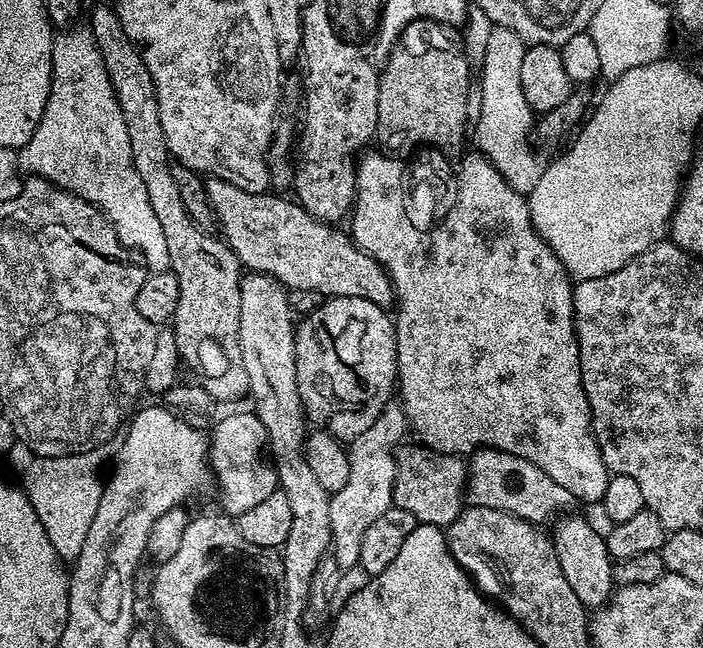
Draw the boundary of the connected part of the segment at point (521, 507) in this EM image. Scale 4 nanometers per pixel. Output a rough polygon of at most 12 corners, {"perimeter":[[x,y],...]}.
{"perimeter":[[497,448],[467,457],[475,507],[544,526],[573,503],[534,462]]}

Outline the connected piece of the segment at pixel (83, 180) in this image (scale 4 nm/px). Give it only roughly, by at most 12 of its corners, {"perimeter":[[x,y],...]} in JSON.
{"perimeter":[[91,27],[52,41],[46,110],[19,149],[150,236],[150,197]]}

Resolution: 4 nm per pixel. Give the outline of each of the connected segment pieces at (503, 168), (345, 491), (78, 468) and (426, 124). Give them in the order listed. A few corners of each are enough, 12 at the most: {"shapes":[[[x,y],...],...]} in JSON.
{"shapes":[[[493,27],[475,147],[527,194],[545,165],[522,94],[523,38]],[[390,402],[347,445],[350,479],[331,493],[332,544],[313,609],[360,563],[370,522],[394,507],[395,455],[409,428]],[[120,440],[73,456],[8,456],[50,546],[82,554]],[[415,20],[380,72],[392,154],[464,155],[474,72],[457,33]]]}

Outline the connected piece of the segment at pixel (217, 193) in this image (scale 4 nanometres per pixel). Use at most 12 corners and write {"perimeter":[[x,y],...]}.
{"perimeter":[[209,179],[245,269],[393,303],[388,272],[295,199]]}

